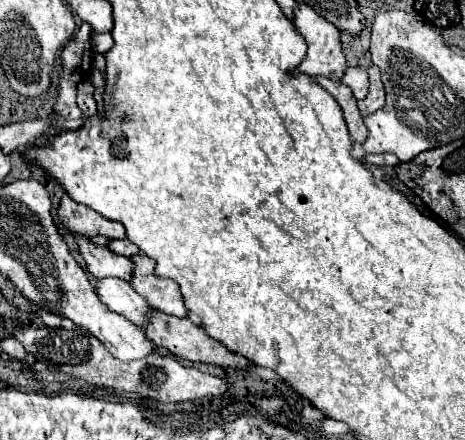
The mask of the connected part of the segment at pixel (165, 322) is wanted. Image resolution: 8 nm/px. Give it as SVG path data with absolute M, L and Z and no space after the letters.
M154 310L154 314L148 316L148 326L144 328L144 334L158 348L166 348L172 354L176 354L178 358L184 358L184 360L190 360L190 362L206 362L206 364L214 364L214 366L222 366L222 368L246 368L246 366L252 364L250 360L242 358L240 354L230 352L220 342L210 338L200 326L192 324L190 318L176 318L176 316Z

